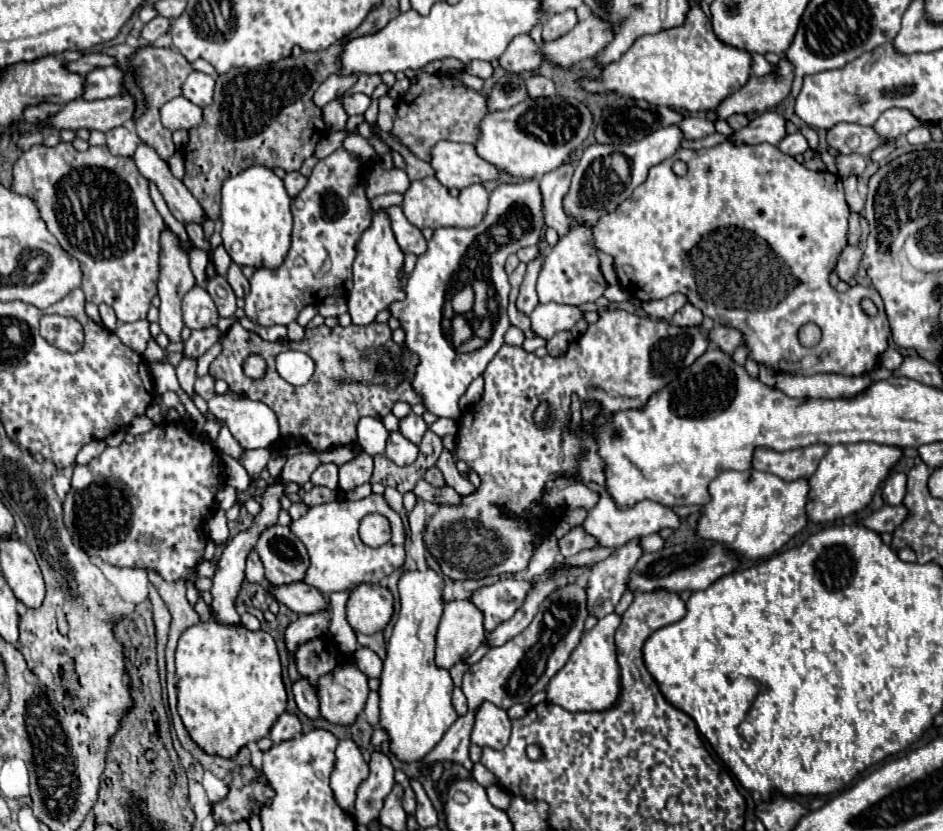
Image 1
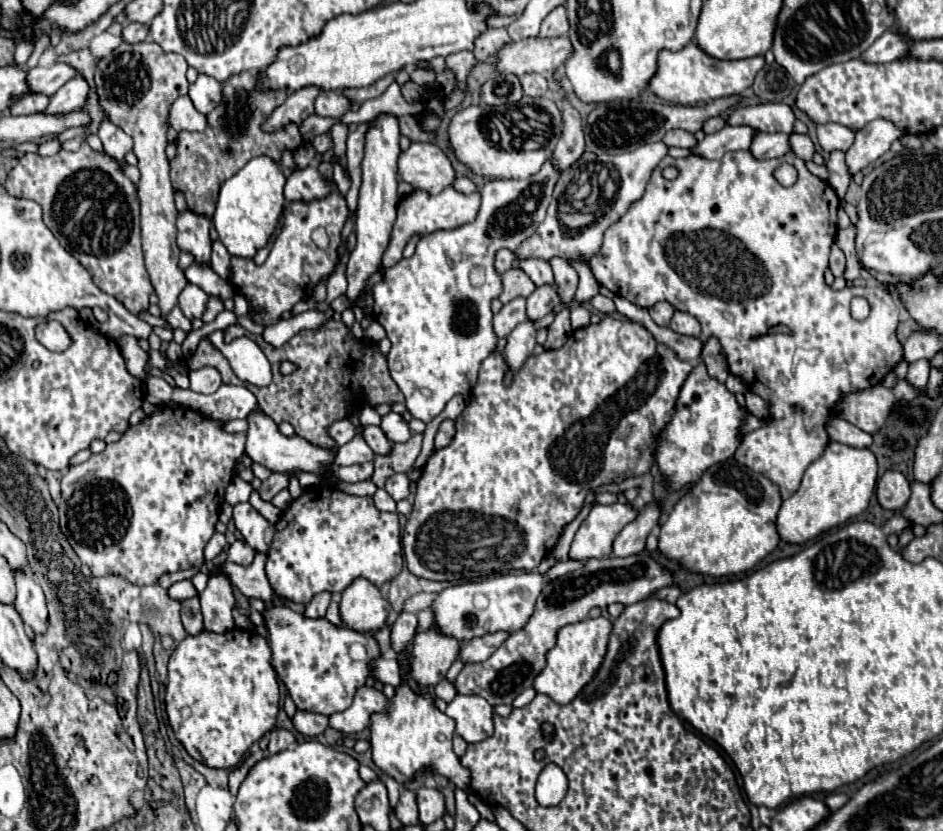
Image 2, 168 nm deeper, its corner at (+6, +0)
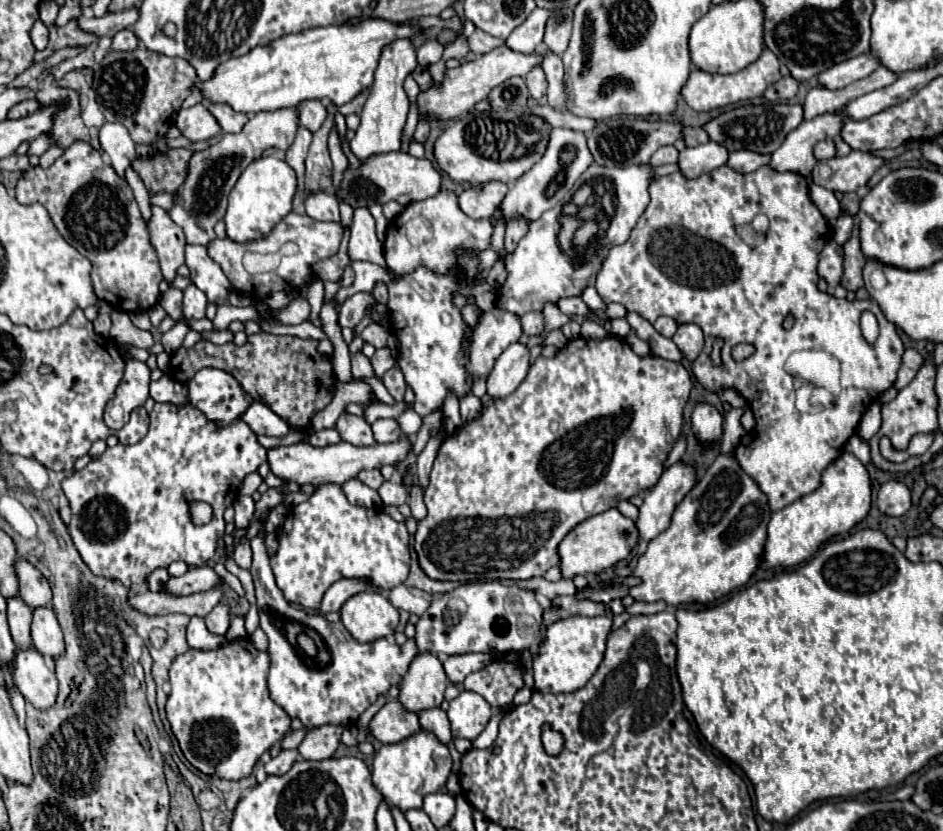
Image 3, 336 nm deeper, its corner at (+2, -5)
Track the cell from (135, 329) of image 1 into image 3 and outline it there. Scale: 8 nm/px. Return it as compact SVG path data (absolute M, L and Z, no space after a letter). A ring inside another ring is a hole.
M138 359L128 361L122 383L118 385L114 399L110 399L104 411L104 421L110 429L114 431L122 429L128 423L130 413L136 407L144 405L144 401L150 397L148 385L150 385L150 369L146 367L146 363Z

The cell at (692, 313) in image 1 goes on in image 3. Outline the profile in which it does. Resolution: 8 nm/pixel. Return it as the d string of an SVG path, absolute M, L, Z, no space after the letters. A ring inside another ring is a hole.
M692 323L680 325L676 335L672 337L672 341L678 345L678 349L684 353L684 359L688 359L690 363L702 353L702 347L704 347L702 329Z

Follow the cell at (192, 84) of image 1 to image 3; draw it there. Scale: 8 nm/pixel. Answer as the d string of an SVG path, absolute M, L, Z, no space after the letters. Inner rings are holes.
M206 103L206 107L212 111L216 121L224 129L224 133L238 133L238 131L242 131L244 123L248 121L248 115L242 115L242 113L234 111L232 107L226 107L224 103L216 103L216 105Z

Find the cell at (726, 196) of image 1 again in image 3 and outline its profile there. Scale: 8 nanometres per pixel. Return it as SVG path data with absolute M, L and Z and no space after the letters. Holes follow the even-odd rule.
M722 165L722 167L718 167L718 169L706 173L706 175L698 177L698 179L686 179L680 171L676 171L676 173L672 173L672 175L666 175L666 177L658 177L658 179L654 179L654 181L650 183L650 189L648 189L648 191L650 191L650 203L648 203L646 211L642 213L642 217L638 219L636 227L632 229L630 239L628 239L624 245L616 245L616 247L610 249L606 261L602 263L602 269L600 269L600 273L598 273L598 279L596 279L596 285L594 285L594 287L596 287L596 291L598 291L598 295L602 297L604 303L620 303L620 305L626 307L626 311L638 313L640 317L644 317L644 319L650 321L650 323L654 323L654 321L656 321L658 317L662 317L662 315L668 315L668 317L672 317L678 325L680 325L680 323L696 323L696 325L704 331L706 345L704 345L704 351L700 353L700 357L692 363L692 373L694 373L694 377L698 379L698 383L700 383L706 391L716 393L716 391L724 391L724 389L734 389L734 391L738 391L738 393L746 399L748 407L750 407L752 413L754 413L756 427L754 427L752 431L748 431L748 433L740 439L740 443L738 443L736 449L734 449L734 457L736 457L738 465L742 467L742 471L746 471L746 475L750 475L750 477L754 479L754 483L758 483L760 491L768 497L770 511L778 511L778 509L790 505L792 501L796 501L796 499L800 499L800 497L804 497L804 495L808 495L808 493L812 493L812 491L816 491L816 489L820 487L822 471L824 471L834 459L838 459L838 455L842 455L844 443L856 433L858 419L862 419L862 411L866 411L866 407L870 407L870 403L874 403L876 397L878 397L882 391L886 391L886 389L892 387L892 383L894 383L894 379L896 379L896 373L898 373L898 369L900 369L900 357L902 357L902 353L904 353L904 345L902 345L902 341L900 341L900 337L898 337L896 327L882 315L878 303L874 303L874 301L870 301L870 299L866 299L866 301L858 301L858 299L856 299L856 301L836 299L836 297L832 297L832 295L822 293L822 291L816 289L816 283L818 283L816 265L818 265L820 251L824 249L824 243L830 239L830 227L828 227L824 215L822 215L822 213L818 211L818 207L812 203L812 199L810 199L810 195L808 195L806 179L804 179L802 175L798 175L798 173L778 173L778 171L770 169L770 167L760 167L758 171L744 175L744 173L736 173L736 171L732 171L730 167ZM759 215L765 215L770 219L768 235L760 232L754 233L754 231L747 229L738 231L740 228L753 228L753 220ZM864 311L874 313L876 319L878 319L878 325L880 325L880 335L878 335L878 341L876 341L874 347L868 345L868 343L864 341L862 333L860 333L860 315L862 315ZM788 313L792 313L792 315L796 317L792 329L784 329L784 327L782 327L782 321L784 321L784 317L786 317ZM716 339L722 339L722 341L724 341L724 345L722 345L722 363L724 363L724 367L722 367L722 369L714 367L712 361L710 361L712 343L714 343ZM738 343L750 343L750 345L754 347L754 353L752 353L748 359L744 359L742 363L736 363L736 361L732 359L732 355L730 355L732 347L738 345ZM806 349L828 351L828 353L830 353L832 357L836 357L836 359L840 361L840 365L842 365L842 377L840 377L840 379L842 379L842 393L840 393L840 399L838 399L836 405L832 405L830 409L820 411L820 413L800 413L800 411L794 407L794 391L796 391L794 379L796 379L796 377L794 377L794 373L790 373L790 371L786 369L786 361L788 361L788 357L790 357L792 353L796 353L796 351L806 351Z

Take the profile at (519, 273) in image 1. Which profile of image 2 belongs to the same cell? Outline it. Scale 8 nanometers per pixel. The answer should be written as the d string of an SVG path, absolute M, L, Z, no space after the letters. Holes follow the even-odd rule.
M516 266L502 274L502 282L504 282L504 290L502 290L500 298L498 298L502 304L508 304L516 296L526 298L536 288L534 282L530 282L530 278L526 278L526 272L516 268Z

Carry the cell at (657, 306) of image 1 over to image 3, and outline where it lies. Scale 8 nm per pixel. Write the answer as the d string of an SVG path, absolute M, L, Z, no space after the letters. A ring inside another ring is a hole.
M658 317L656 323L654 323L654 329L656 329L660 335L664 335L664 337L672 337L674 331L676 331L676 327L678 327L676 321L670 319L670 317Z

